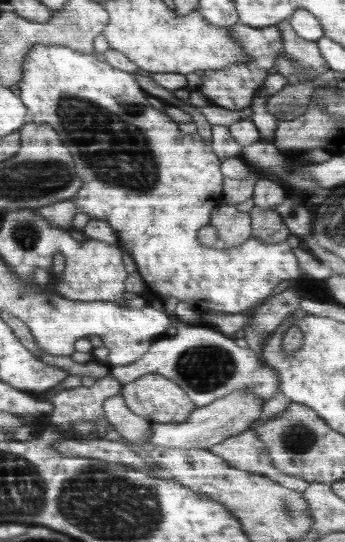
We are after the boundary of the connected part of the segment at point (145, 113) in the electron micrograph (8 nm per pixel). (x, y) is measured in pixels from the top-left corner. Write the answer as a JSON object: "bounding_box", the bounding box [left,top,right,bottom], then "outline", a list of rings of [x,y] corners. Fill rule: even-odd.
{"bounding_box":[18,44,303,318],"outline":[[[35,44],[35,47],[31,48],[31,52],[23,64],[24,78],[18,85],[20,86],[19,92],[23,104],[29,110],[29,121],[35,122],[37,126],[51,126],[55,132],[59,132],[59,136],[63,140],[63,144],[67,148],[71,148],[71,154],[75,156],[75,164],[79,164],[78,176],[82,181],[82,188],[78,191],[78,194],[73,198],[73,204],[77,206],[77,212],[85,212],[91,219],[101,219],[107,222],[109,226],[113,227],[113,230],[118,236],[118,245],[125,248],[127,252],[132,256],[135,261],[137,272],[140,274],[146,283],[147,289],[154,291],[160,295],[161,299],[177,298],[177,300],[188,302],[191,306],[207,306],[205,308],[209,311],[223,312],[229,314],[242,313],[249,314],[249,318],[255,312],[251,310],[257,309],[257,306],[261,306],[261,302],[265,298],[269,298],[273,294],[273,290],[284,284],[285,287],[289,286],[287,280],[295,280],[298,277],[302,277],[303,274],[300,269],[297,269],[297,260],[295,260],[295,254],[291,252],[289,248],[289,241],[279,242],[277,244],[265,244],[261,240],[251,236],[237,248],[222,248],[220,245],[213,246],[211,248],[203,248],[197,240],[197,231],[210,224],[211,213],[218,206],[219,197],[224,198],[223,194],[223,173],[221,171],[221,162],[213,148],[206,145],[201,136],[185,136],[181,128],[177,128],[177,122],[173,122],[169,115],[165,116],[163,112],[155,112],[153,106],[149,106],[145,94],[141,92],[141,88],[135,84],[135,78],[133,74],[122,72],[111,64],[103,60],[102,57],[92,54],[83,54],[83,52],[77,52],[67,48],[67,46],[41,46],[41,44]]]}

